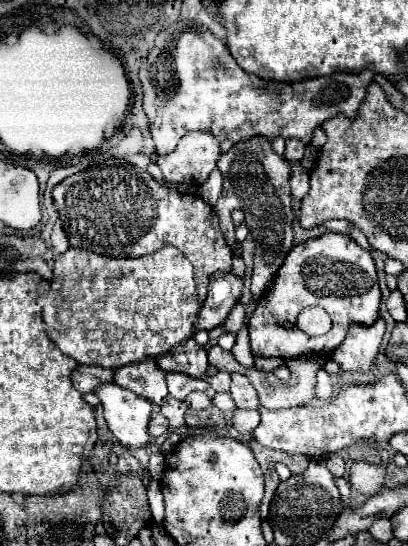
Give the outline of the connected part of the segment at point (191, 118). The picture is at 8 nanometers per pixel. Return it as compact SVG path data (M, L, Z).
M182 20L156 36L154 48L138 76L144 88L144 112L150 120L156 150L158 154L168 154L188 130L212 130L220 142L226 138L242 142L250 136L266 136L270 140L284 136L308 144L312 130L324 120L338 114L356 116L374 72L334 72L332 76L294 84L262 80L244 72L206 26Z

